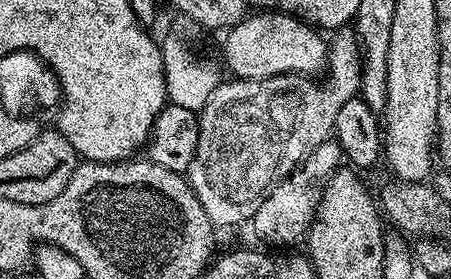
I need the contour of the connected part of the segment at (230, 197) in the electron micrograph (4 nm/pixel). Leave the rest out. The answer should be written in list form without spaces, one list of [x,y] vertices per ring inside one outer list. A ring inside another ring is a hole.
[[[343,27],[329,38],[328,46],[328,72],[319,85],[317,80],[299,73],[276,74],[254,80],[223,80],[200,110],[198,146],[188,170],[188,180],[215,227],[249,222],[269,193],[293,173],[316,147],[332,137],[340,107],[344,107],[348,99],[359,96],[362,88],[362,51],[357,33],[353,28]]]

